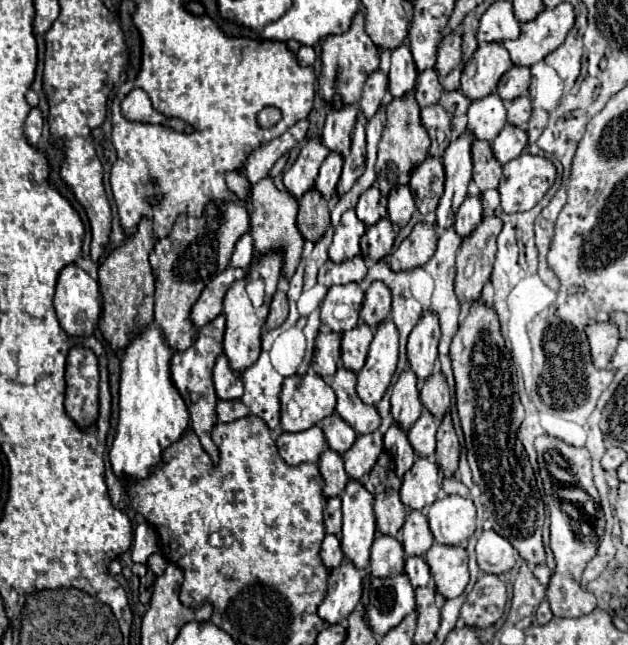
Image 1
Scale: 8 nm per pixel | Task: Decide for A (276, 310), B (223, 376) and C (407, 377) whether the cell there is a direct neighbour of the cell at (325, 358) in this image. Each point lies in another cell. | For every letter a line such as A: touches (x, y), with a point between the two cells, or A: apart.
A: apart
B: apart
C: apart

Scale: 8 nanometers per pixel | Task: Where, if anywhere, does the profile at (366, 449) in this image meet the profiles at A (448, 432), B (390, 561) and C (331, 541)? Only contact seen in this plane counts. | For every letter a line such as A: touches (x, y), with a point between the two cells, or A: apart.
A: apart
B: apart
C: apart

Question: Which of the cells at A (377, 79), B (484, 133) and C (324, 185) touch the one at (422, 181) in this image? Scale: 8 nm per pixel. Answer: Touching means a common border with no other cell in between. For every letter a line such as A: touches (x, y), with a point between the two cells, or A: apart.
A: apart
B: apart
C: apart

